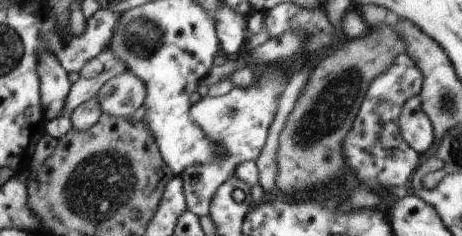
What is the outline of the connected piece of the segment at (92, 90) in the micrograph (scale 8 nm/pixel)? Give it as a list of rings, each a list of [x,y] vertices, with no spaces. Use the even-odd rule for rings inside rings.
[[[103,52],[101,58],[103,58],[103,64],[105,64],[103,72],[101,72],[99,76],[91,78],[91,80],[83,80],[83,78],[75,80],[75,82],[71,84],[65,100],[63,100],[63,108],[59,110],[59,116],[71,116],[75,108],[79,108],[79,106],[85,104],[87,100],[95,98],[97,90],[101,88],[101,84],[103,84],[105,80],[109,80],[111,76],[117,76],[117,74],[125,74],[123,62],[117,62],[117,58],[113,58],[109,52]]]

